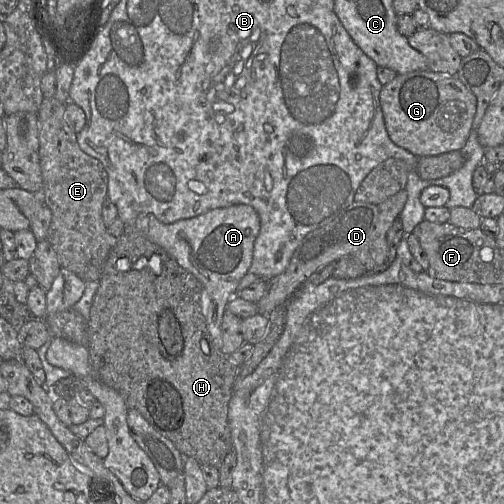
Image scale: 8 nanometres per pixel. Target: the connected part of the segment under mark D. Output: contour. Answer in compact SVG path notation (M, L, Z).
M403 189L378 204L354 201L327 223L309 232L295 250L286 270L266 282L265 293L257 302L258 313L269 315L276 307L285 305L315 271L344 257L358 259L367 271L384 263L387 232L399 218L407 198Z

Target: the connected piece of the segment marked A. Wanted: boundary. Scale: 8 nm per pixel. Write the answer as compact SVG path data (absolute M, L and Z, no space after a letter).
M236 204L215 208L170 224L159 221L151 213L142 213L134 225L202 283L203 314L213 343L221 350L224 312L229 300L237 295L238 284L252 263L254 243L260 229L257 211L250 205Z

